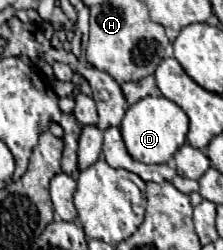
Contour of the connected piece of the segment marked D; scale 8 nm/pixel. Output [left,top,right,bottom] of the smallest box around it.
[122,95,188,163]

